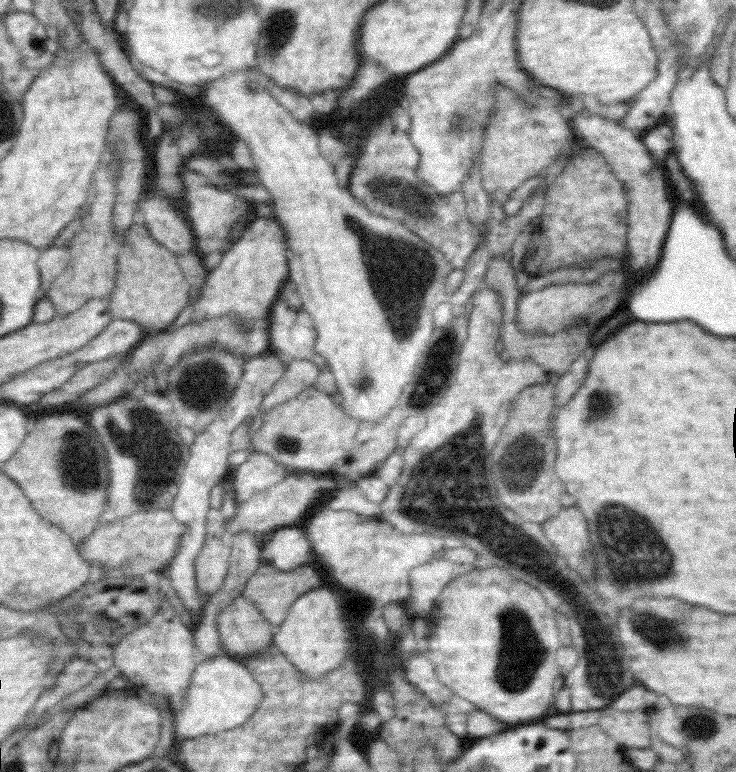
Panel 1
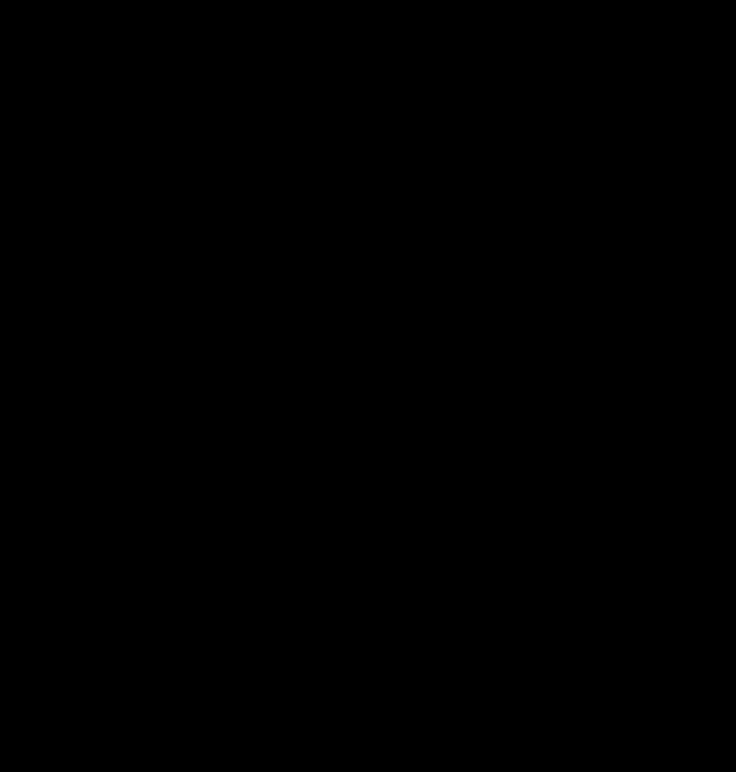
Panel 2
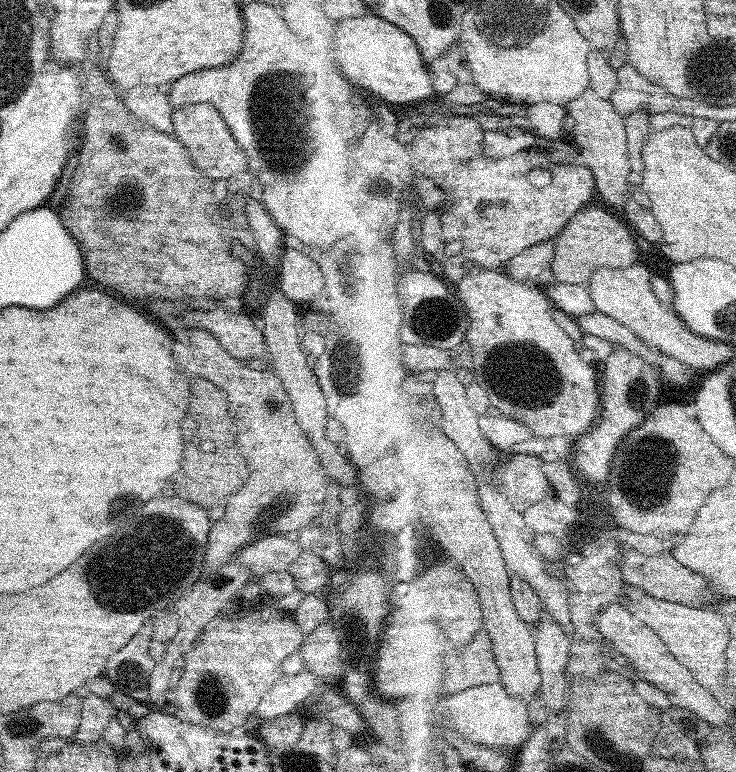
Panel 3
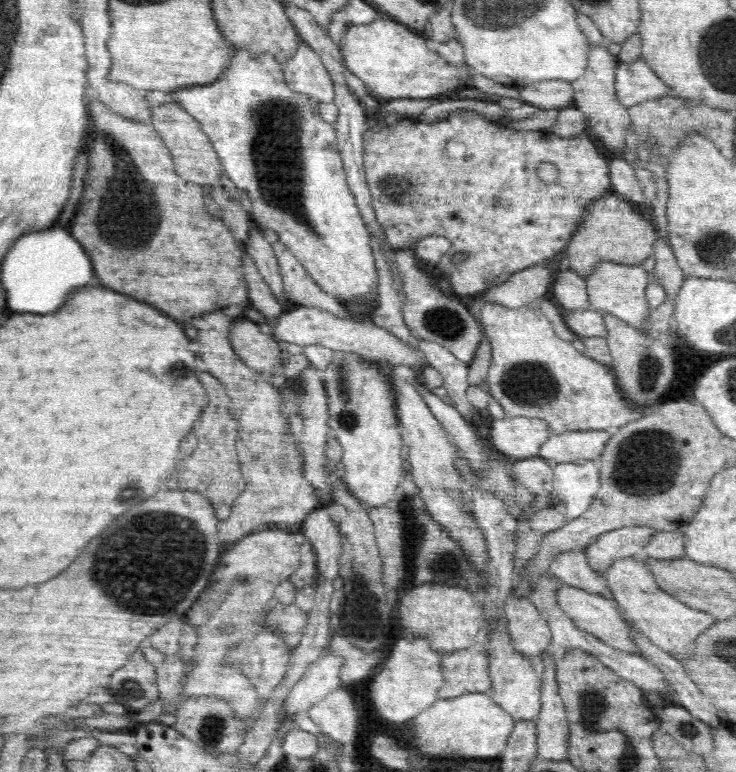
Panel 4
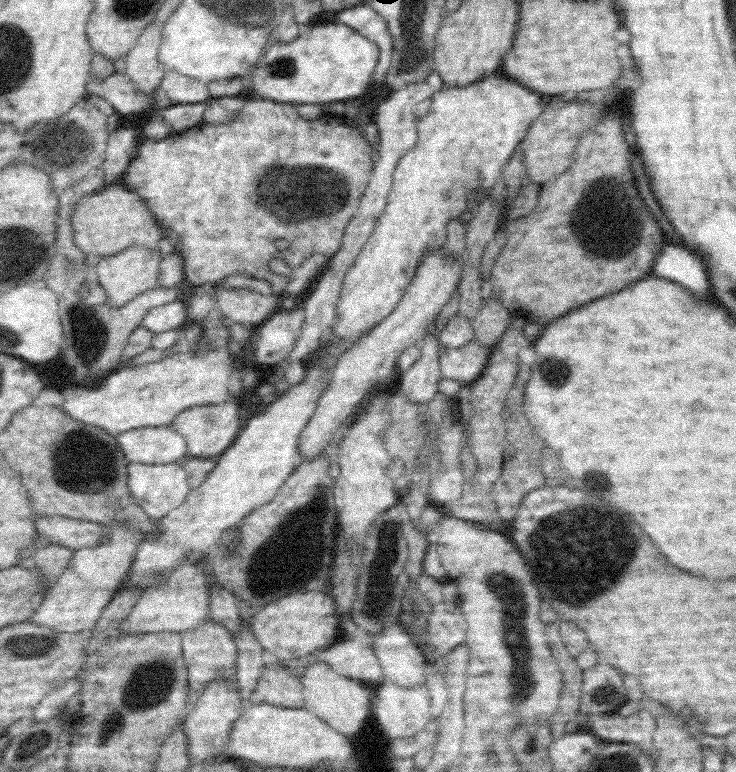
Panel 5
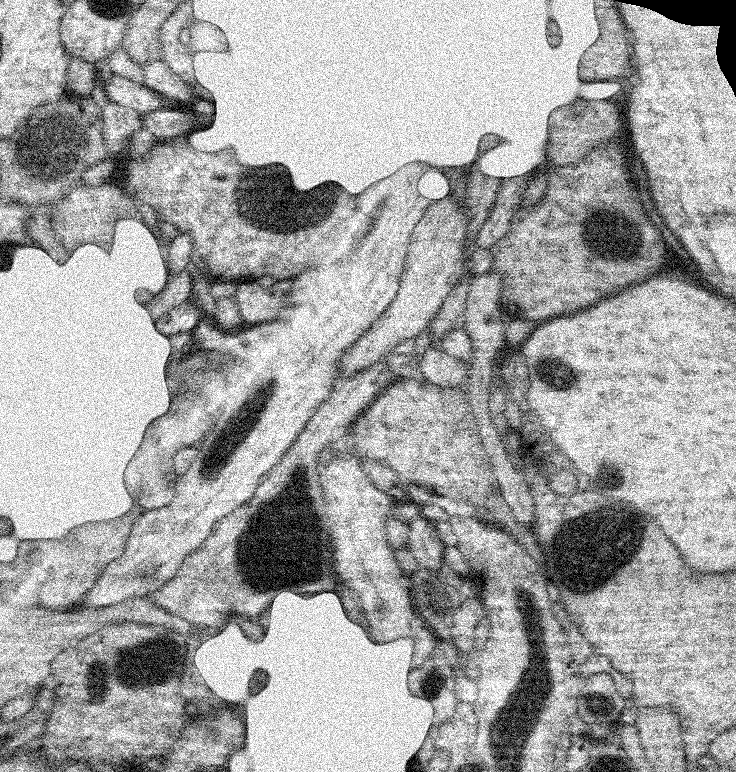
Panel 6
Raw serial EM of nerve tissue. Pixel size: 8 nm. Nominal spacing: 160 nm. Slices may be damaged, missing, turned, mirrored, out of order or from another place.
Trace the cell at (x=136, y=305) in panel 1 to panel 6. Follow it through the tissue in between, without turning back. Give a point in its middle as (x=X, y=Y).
(x=101, y=224)

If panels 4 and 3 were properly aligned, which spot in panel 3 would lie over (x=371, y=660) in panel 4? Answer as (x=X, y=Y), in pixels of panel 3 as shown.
(x=365, y=651)

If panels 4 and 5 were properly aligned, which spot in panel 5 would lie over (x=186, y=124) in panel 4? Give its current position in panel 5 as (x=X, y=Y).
(x=549, y=124)

